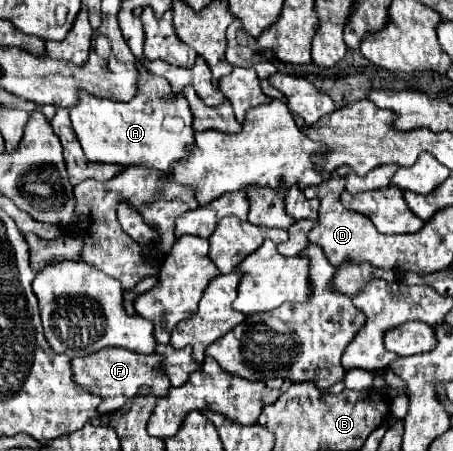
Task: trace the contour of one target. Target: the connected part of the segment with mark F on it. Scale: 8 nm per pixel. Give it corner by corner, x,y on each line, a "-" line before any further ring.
109,347
109,349
101,349
85,359
73,359
71,367
73,367
73,379
85,387
87,391
103,397
103,405
99,407
101,415
113,413
117,411
125,399
133,399
135,395
155,395
157,399
165,397
171,389
171,383
165,375
165,371
161,369
161,361
163,355
159,353
151,353
151,355
139,355
127,349
117,349
117,347

